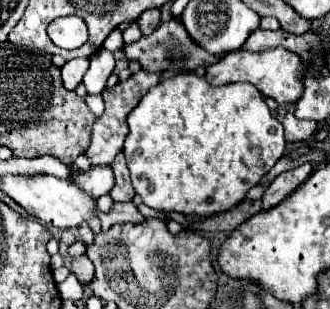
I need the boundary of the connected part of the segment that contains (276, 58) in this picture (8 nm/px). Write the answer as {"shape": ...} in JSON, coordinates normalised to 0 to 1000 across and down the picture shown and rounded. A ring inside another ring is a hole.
{"shape":[[[824,155],[788,175],[721,162],[673,181],[667,201],[630,214],[624,259],[648,278],[673,278],[697,265],[758,265],[800,311],[830,317],[836,330],[897,330],[903,311],[915,311],[915,201],[909,181],[897,181],[867,155]]]}

